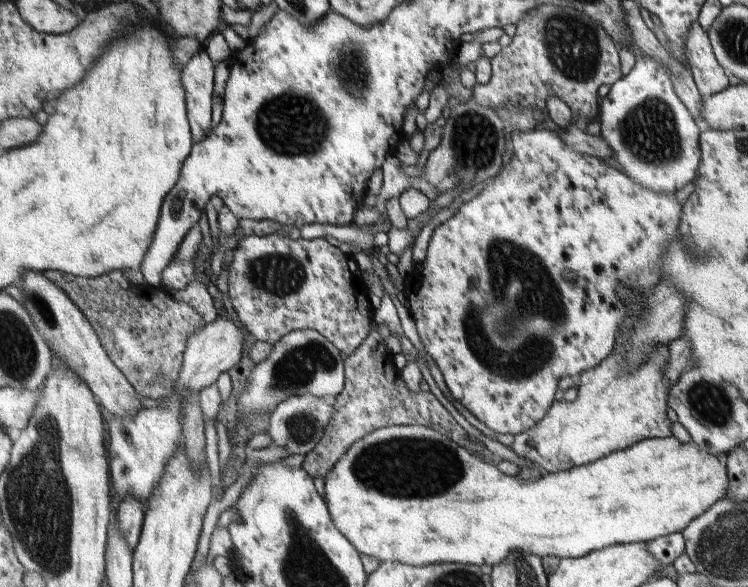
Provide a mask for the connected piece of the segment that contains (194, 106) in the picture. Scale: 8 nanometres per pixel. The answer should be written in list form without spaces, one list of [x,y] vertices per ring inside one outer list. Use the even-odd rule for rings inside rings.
[[[202,50],[182,70],[184,91],[187,93],[187,116],[195,140],[205,139],[212,130],[212,90],[214,64]]]

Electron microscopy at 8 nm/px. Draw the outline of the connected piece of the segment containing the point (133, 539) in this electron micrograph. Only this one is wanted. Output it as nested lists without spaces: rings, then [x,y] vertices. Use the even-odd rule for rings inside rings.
[[[132,496],[124,498],[118,505],[116,524],[130,550],[134,551],[138,545],[145,510],[144,504]]]

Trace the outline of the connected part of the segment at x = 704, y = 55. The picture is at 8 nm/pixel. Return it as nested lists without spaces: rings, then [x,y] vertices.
[[[698,22],[690,28],[684,48],[689,63],[688,68],[703,98],[714,96],[729,88],[727,71],[718,64],[710,38]]]

